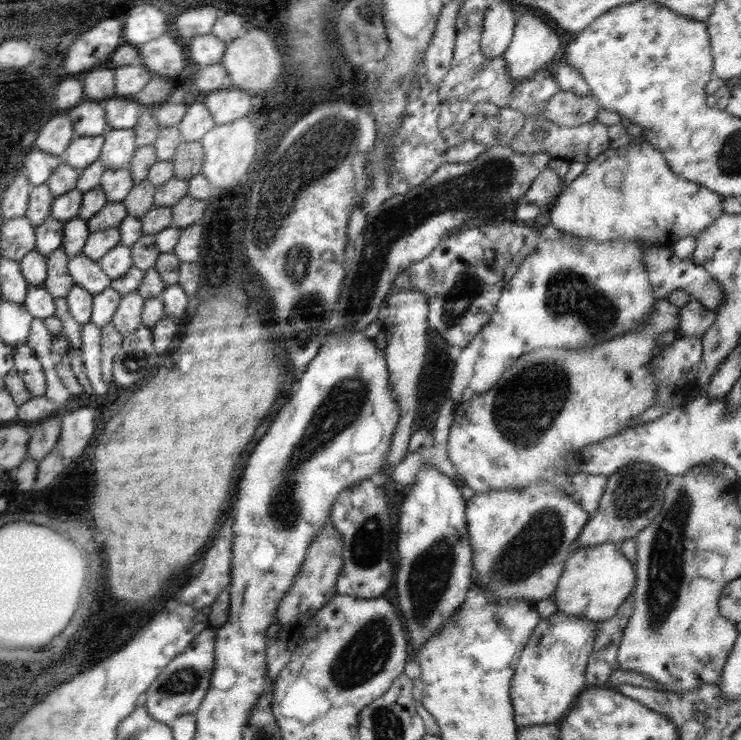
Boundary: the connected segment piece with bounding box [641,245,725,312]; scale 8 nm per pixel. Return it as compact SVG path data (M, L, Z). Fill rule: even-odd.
M653 245L645 250L641 259L652 285L653 295L657 299L666 299L673 290L684 289L689 292L693 300L700 301L707 310L716 312L723 303L723 298L725 298L723 288L712 278L709 272L697 264L693 264L691 257L680 258L674 254L670 247Z

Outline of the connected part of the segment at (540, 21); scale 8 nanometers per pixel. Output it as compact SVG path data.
M534 10L518 15L510 45L503 53L504 60L510 68L510 79L514 79L514 83L534 77L534 73L540 68L545 68L553 61L556 53L560 52L562 40L556 26L552 27L550 24L552 22L547 17Z

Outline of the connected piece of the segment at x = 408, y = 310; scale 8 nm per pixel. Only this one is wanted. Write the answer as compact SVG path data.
M403 288L392 294L387 299L388 314L384 318L383 331L386 335L387 345L383 348L386 354L386 364L389 370L389 379L393 391L395 392L396 402L399 406L399 423L396 425L390 450L385 456L385 463L382 470L378 472L376 480L382 486L390 488L392 480L388 478L388 473L392 470L408 452L408 442L412 436L412 426L416 421L418 406L420 406L420 372L424 368L426 351L428 349L428 335L426 330L428 305L426 295L415 288Z

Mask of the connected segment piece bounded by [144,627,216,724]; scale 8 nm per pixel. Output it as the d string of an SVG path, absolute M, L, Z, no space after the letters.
M207 627L199 632L190 646L175 656L157 676L149 690L144 694L144 706L150 716L162 724L170 724L182 715L195 714L213 684L216 666L215 661L215 628Z

